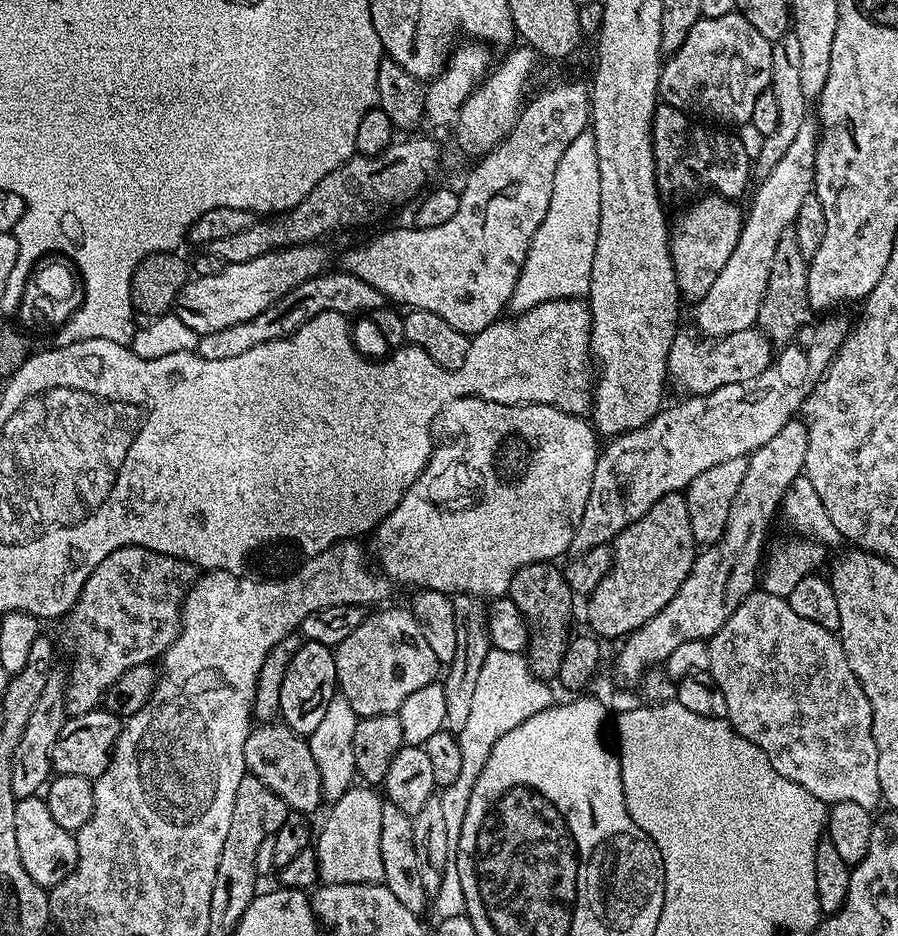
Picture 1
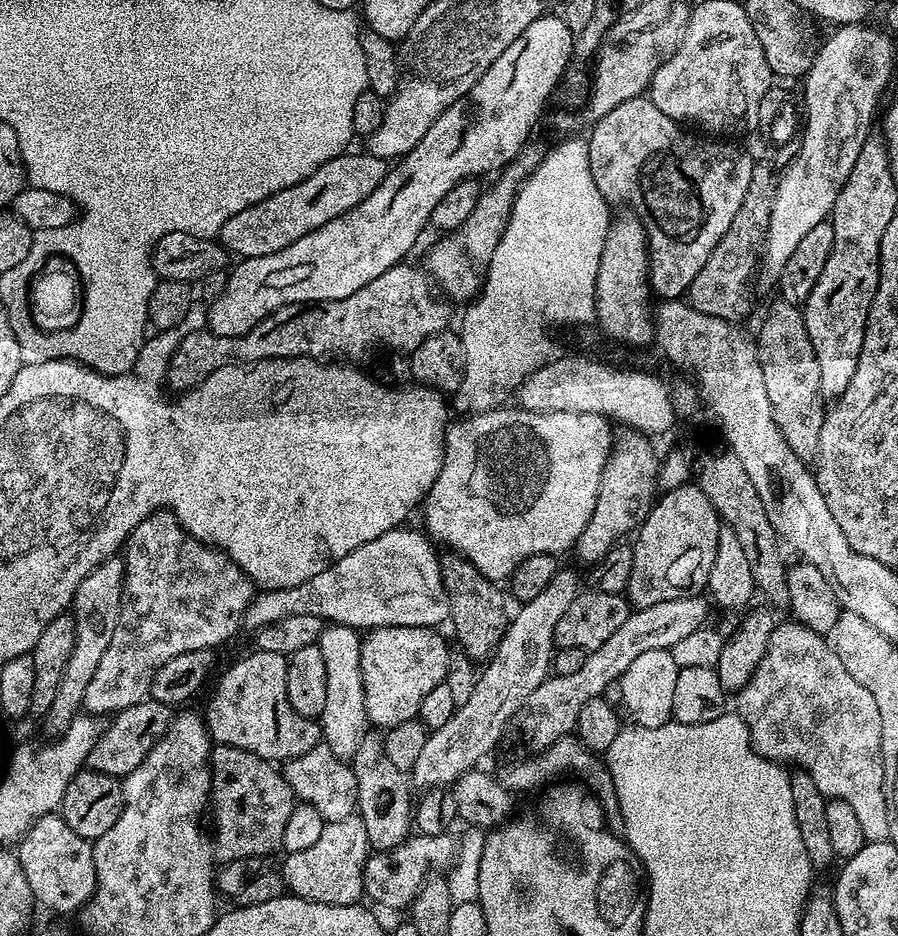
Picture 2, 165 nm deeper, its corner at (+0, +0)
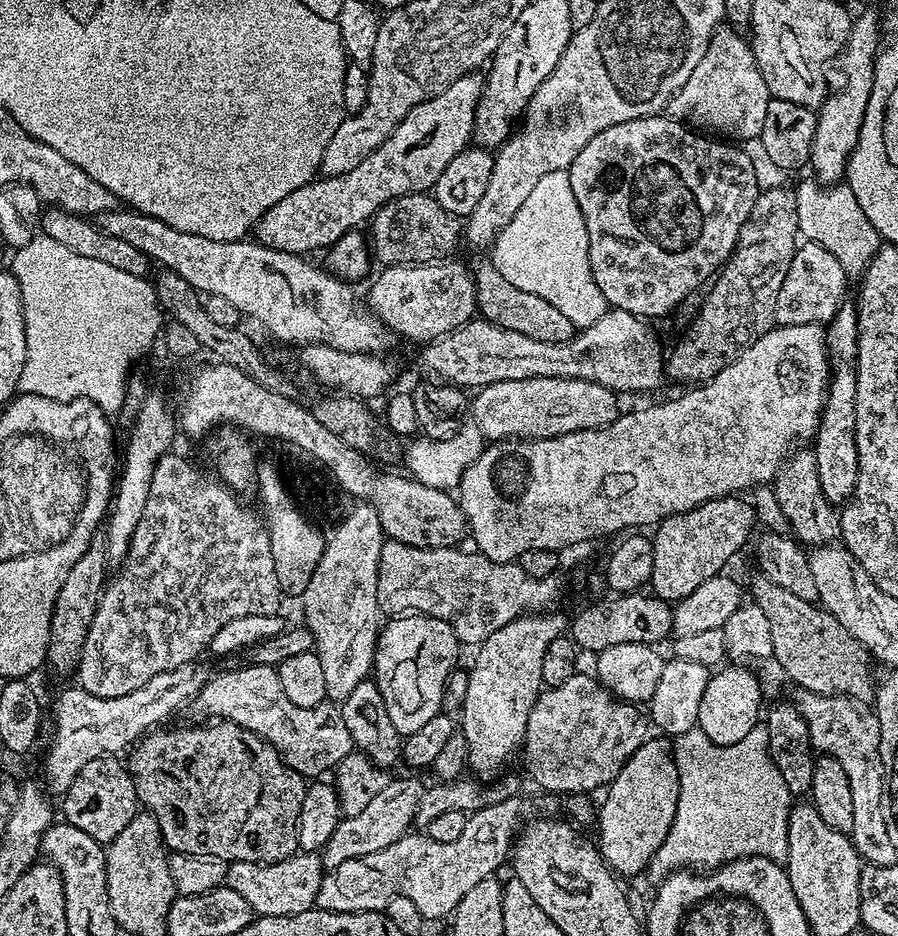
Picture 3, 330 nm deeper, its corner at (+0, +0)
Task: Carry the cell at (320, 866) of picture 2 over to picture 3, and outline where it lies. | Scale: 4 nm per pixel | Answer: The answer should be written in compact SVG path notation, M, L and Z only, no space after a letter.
M297 854L288 856L273 864L255 864L254 862L231 861L227 865L227 887L233 888L250 902L253 913L256 916L293 916L308 912L316 907L316 895L322 886L322 878L325 874L325 867L321 857L316 854Z

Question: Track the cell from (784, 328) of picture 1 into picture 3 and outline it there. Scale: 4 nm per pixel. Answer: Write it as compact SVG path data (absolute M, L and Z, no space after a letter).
M793 451L776 472L774 491L778 506L784 515L784 523L791 535L801 545L828 546L840 540L840 517L837 509L822 494L822 485L818 482L818 466L815 451Z

